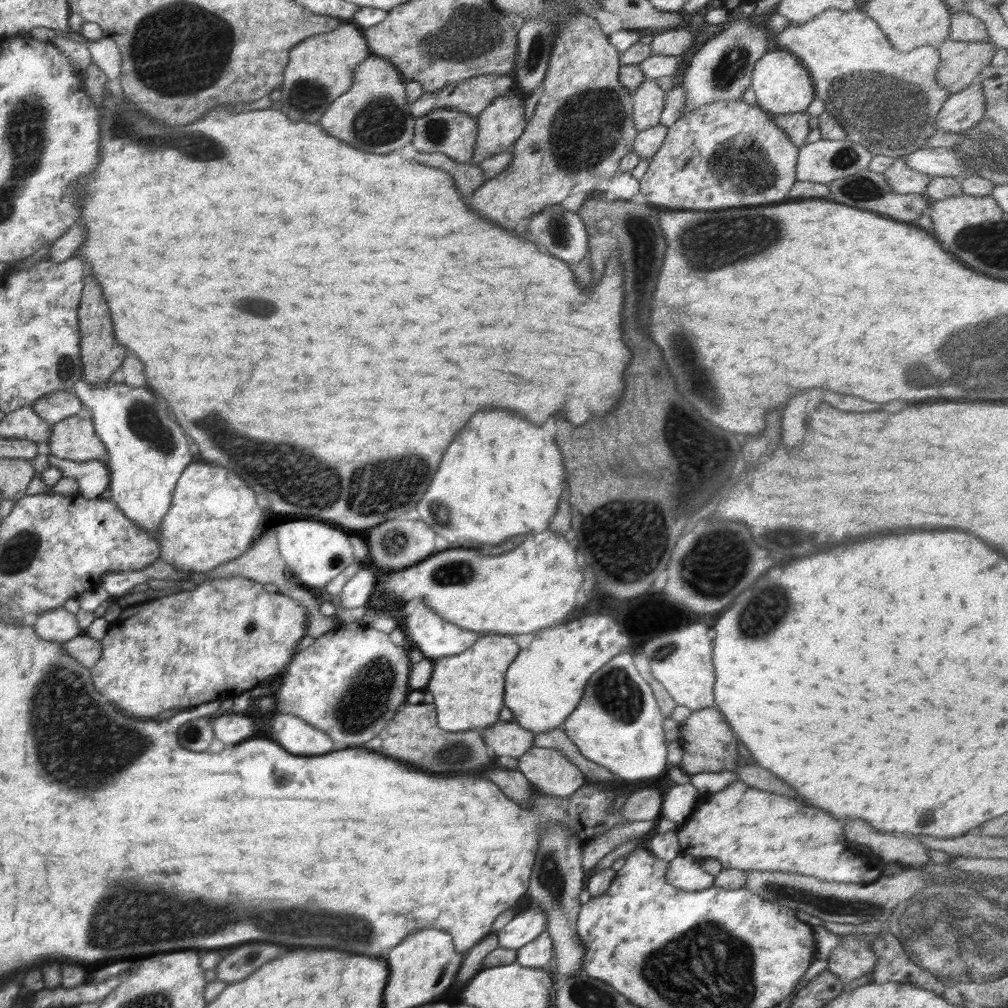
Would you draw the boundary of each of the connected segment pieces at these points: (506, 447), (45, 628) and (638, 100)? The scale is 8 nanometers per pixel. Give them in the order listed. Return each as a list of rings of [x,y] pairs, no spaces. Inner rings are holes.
[[[478,410],[464,430],[448,446],[436,476],[416,504],[420,520],[428,525],[438,536],[452,542],[488,542],[500,544],[511,536],[528,532],[542,532],[550,528],[552,518],[558,510],[564,490],[569,488],[565,478],[565,466],[558,445],[554,438],[544,438],[540,426],[530,424],[520,414],[508,410]]]
[[[62,607],[32,618],[31,625],[42,639],[64,643],[83,633],[76,619],[74,613]]]
[[[644,79],[632,97],[632,118],[636,130],[646,130],[656,126],[661,119],[666,91],[662,90],[656,79]]]

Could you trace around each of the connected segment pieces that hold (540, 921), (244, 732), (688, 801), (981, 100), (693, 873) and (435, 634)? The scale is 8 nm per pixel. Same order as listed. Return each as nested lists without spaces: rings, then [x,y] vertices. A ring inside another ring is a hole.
[[[531,904],[528,910],[517,914],[497,933],[498,947],[519,949],[531,943],[547,927],[547,918],[537,904]]]
[[[226,713],[211,719],[215,738],[225,745],[238,744],[256,734],[254,721],[244,714]]]
[[[690,783],[670,786],[663,795],[661,814],[666,820],[671,820],[679,830],[697,807],[701,796]]]
[[[979,84],[952,93],[935,118],[937,131],[962,133],[985,117],[985,96]]]
[[[682,853],[669,862],[666,880],[679,889],[704,890],[713,885],[714,877],[702,868],[702,860]]]
[[[424,601],[415,603],[404,624],[406,636],[430,659],[464,653],[482,635],[442,620]]]

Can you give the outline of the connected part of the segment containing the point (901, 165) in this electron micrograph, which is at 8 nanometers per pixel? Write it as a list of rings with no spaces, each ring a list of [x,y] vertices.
[[[896,159],[893,164],[883,172],[891,189],[898,194],[924,195],[932,177],[918,172],[908,166],[904,159]]]

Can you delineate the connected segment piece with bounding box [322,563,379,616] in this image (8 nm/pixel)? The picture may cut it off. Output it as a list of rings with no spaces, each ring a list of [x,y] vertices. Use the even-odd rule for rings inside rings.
[[[364,563],[362,568],[348,580],[344,585],[342,592],[330,604],[326,604],[322,612],[330,616],[337,616],[338,608],[340,610],[348,610],[348,608],[358,608],[359,606],[367,606],[368,592],[372,592],[372,582],[376,580],[377,566],[370,563]]]

